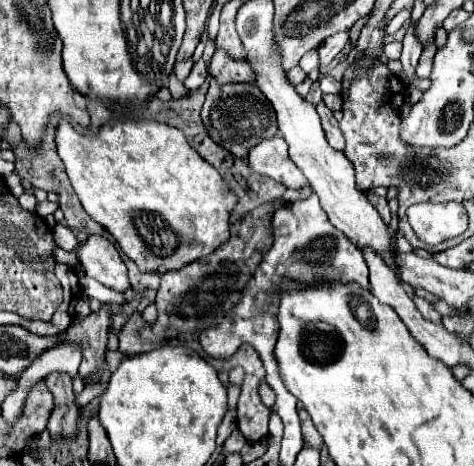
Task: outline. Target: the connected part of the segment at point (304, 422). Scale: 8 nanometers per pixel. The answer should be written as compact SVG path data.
M304 409L298 411L301 421L302 435L304 443L316 450L320 450L323 445L323 440L318 431L316 430L309 414Z

